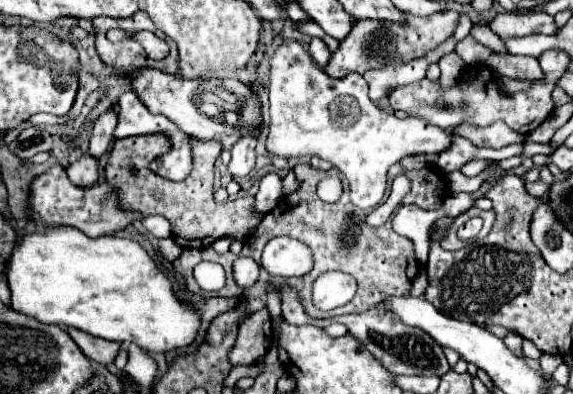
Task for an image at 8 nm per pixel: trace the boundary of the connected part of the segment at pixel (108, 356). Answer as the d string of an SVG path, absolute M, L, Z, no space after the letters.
M69 328L67 332L75 340L75 344L83 350L83 354L89 356L91 360L99 362L99 364L111 364L111 362L115 362L117 354L121 350L121 344L119 342L95 338L95 336L83 334L81 330L75 330L75 328Z

